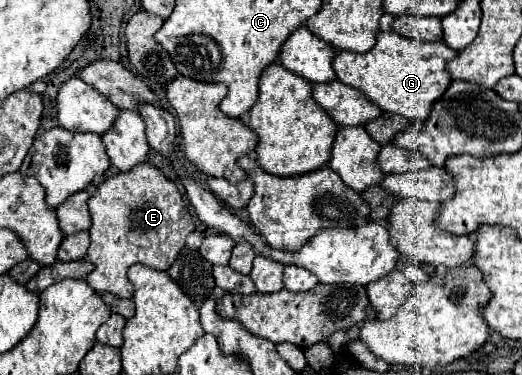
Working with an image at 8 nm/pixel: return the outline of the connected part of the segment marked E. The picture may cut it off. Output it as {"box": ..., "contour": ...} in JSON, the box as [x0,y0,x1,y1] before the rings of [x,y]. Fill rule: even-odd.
{"box":[87,164,195,298],"contour":[[[139,164],[131,172],[109,176],[93,192],[89,212],[93,226],[89,230],[91,246],[87,260],[95,264],[95,270],[87,276],[87,284],[99,294],[111,292],[119,298],[133,296],[133,284],[127,278],[131,264],[169,270],[185,246],[187,236],[195,230],[195,220],[175,182],[167,180],[151,164]]]}

